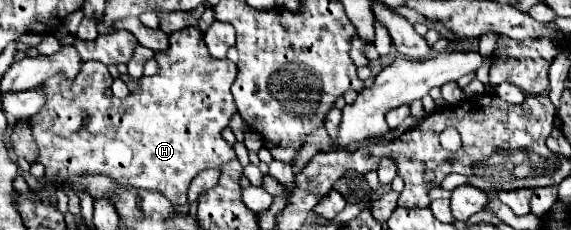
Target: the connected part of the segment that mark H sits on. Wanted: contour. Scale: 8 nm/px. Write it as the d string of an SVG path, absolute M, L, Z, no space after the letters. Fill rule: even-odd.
M184 27L172 33L170 47L156 53L156 63L160 65L160 71L152 77L142 77L134 95L124 99L118 99L110 93L110 73L100 61L84 61L80 73L74 79L56 73L44 81L42 89L46 93L46 105L40 109L40 113L36 113L36 117L30 119L30 125L40 149L38 163L46 167L46 181L56 185L58 181L64 183L70 177L106 175L120 185L160 191L174 205L184 205L188 185L200 171L238 159L234 147L222 137L222 129L236 111L236 103L230 93L230 85L238 73L236 63L210 57L208 47L204 45L196 27ZM82 115L92 115L88 125L84 125Z

